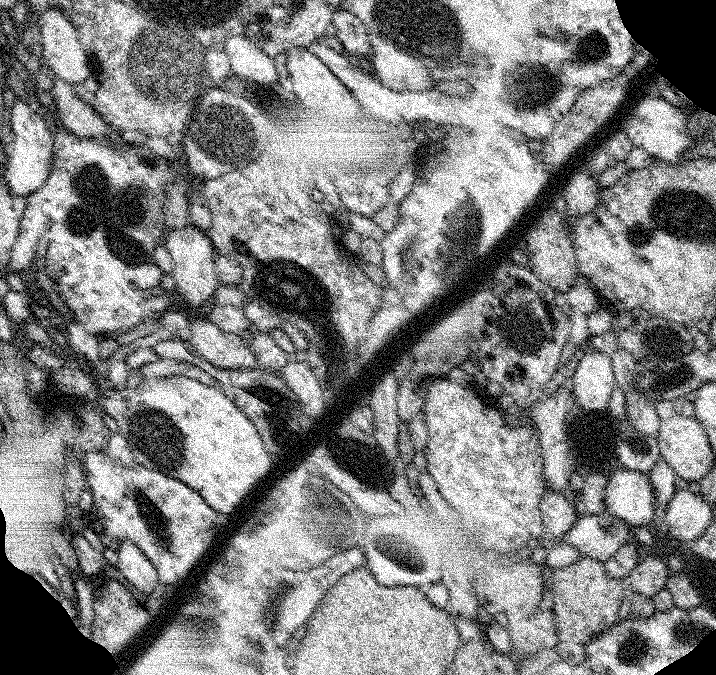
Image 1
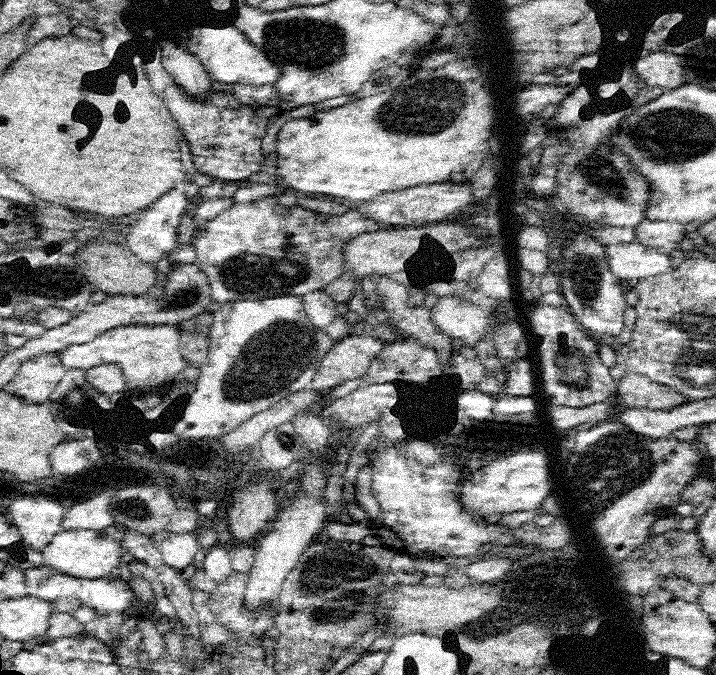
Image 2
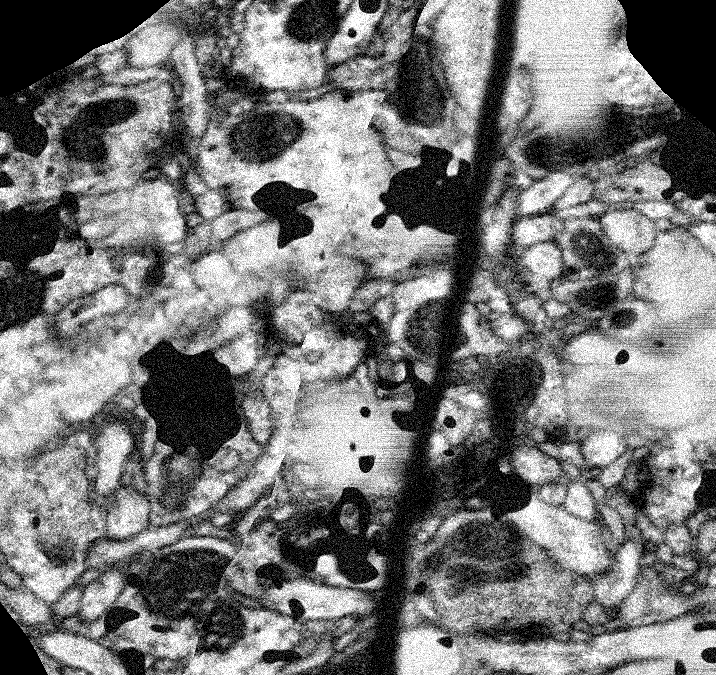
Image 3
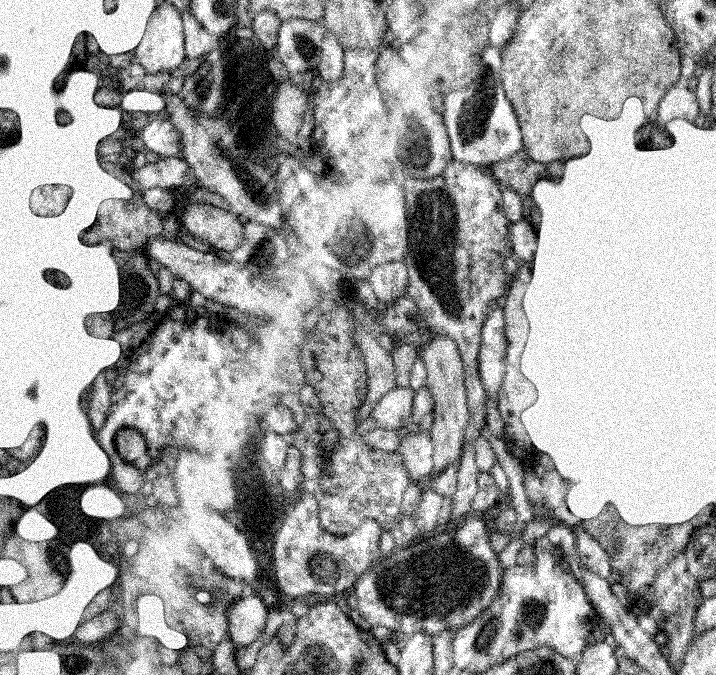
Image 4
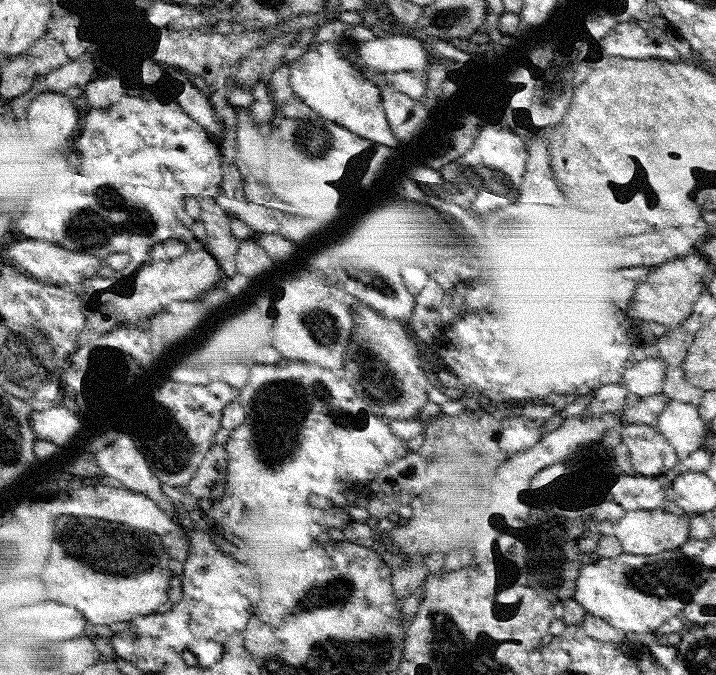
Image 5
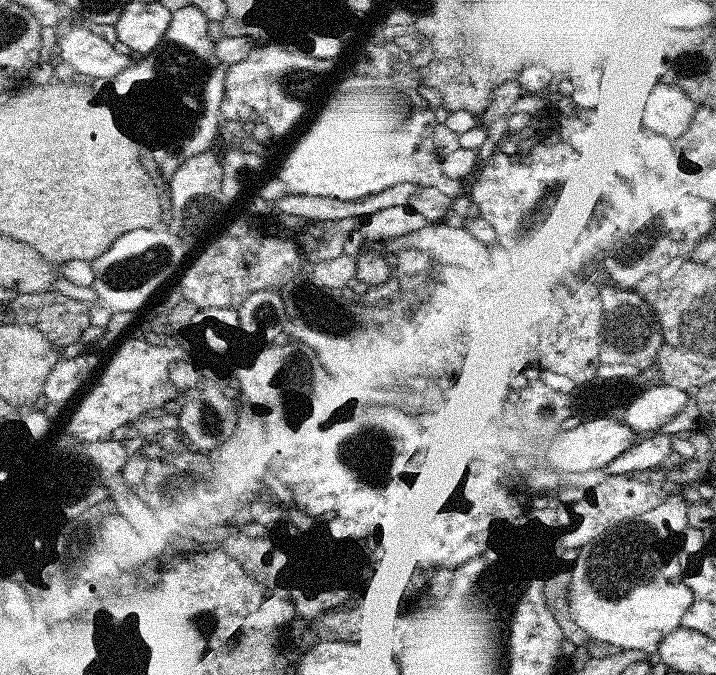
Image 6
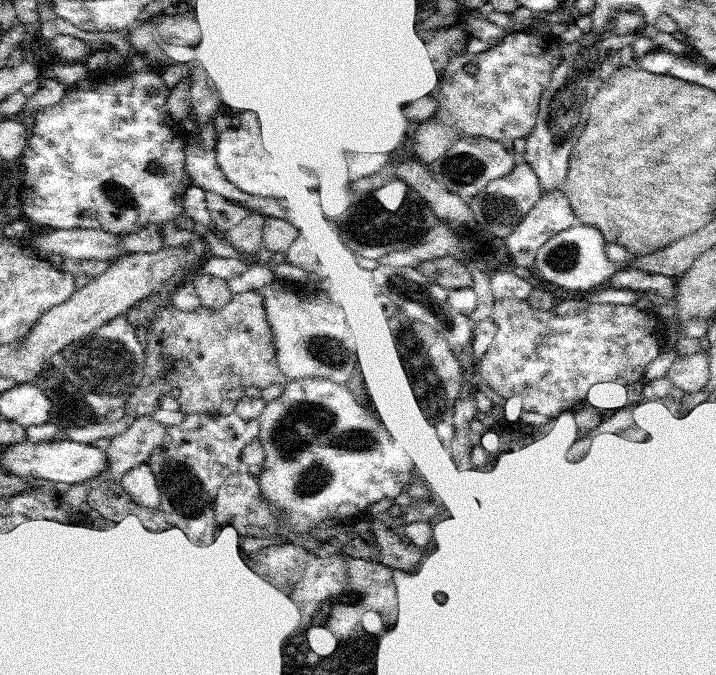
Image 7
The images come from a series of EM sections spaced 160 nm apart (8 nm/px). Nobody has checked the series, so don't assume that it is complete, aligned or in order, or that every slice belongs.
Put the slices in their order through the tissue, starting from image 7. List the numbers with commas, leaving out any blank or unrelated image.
7, 5, 1, 6, 4, 2, 3

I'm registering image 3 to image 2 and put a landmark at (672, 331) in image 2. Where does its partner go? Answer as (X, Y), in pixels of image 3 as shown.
(66, 497)

